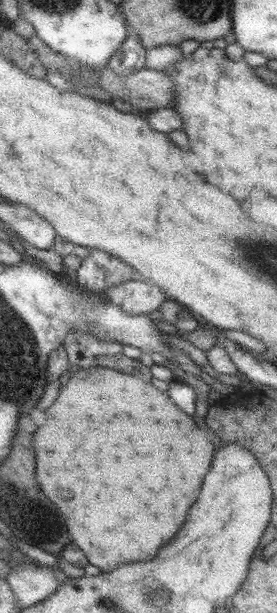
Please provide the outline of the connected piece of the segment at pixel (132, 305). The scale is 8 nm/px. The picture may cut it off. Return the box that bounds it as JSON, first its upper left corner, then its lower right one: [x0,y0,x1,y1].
[105,278,168,315]

